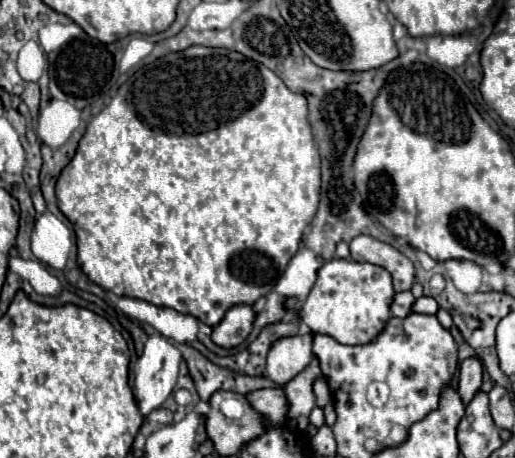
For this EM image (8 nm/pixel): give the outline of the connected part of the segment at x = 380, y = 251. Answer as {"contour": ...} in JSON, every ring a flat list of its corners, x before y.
{"contour":[[359,235,351,241,351,259,357,263,373,263,383,269,387,269,393,277,395,291,409,291,415,283,415,267,413,263,393,249,387,243,381,243,369,235]]}

